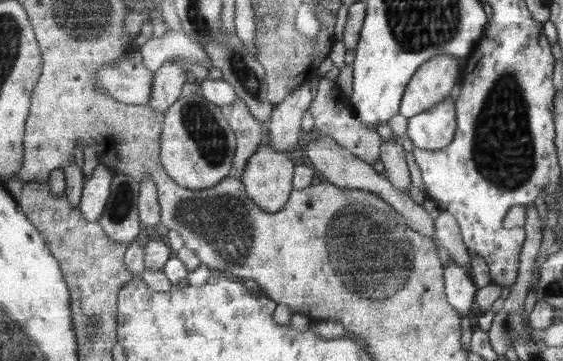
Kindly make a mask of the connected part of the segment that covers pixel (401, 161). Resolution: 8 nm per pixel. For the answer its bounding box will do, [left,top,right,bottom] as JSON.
[381,135,412,195]

